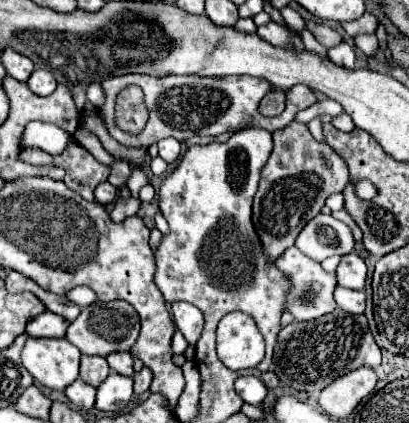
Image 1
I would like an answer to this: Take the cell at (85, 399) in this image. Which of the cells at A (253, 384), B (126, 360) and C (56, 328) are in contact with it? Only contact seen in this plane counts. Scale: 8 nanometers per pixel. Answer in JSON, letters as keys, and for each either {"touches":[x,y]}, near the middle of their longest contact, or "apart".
{"A":"apart","B":"apart","C":"apart"}

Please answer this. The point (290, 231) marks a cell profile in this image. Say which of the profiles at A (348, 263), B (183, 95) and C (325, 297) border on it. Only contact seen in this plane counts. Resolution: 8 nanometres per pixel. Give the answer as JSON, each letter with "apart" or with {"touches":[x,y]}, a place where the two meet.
{"A":"apart","B":{"touches":[283,126]},"C":{"touches":[282,253]}}

